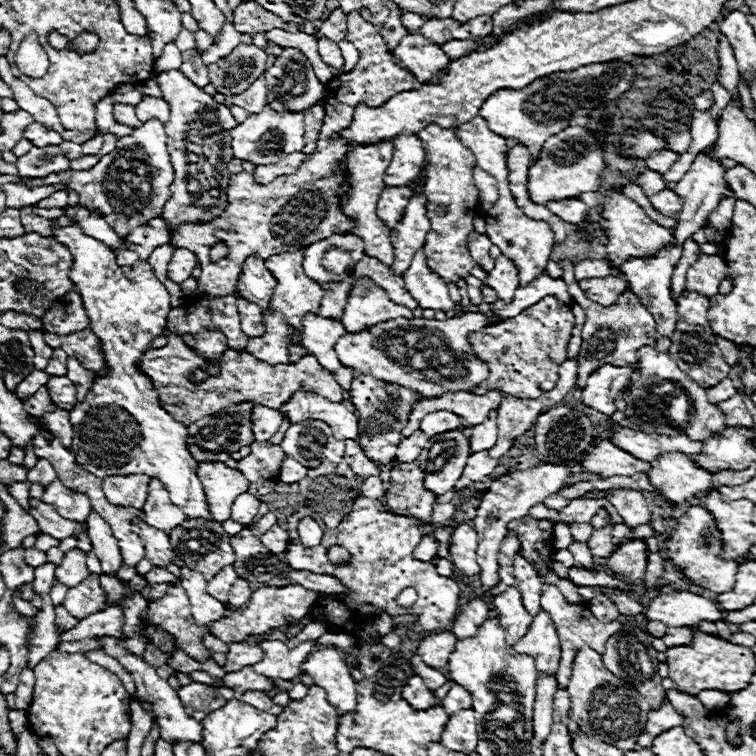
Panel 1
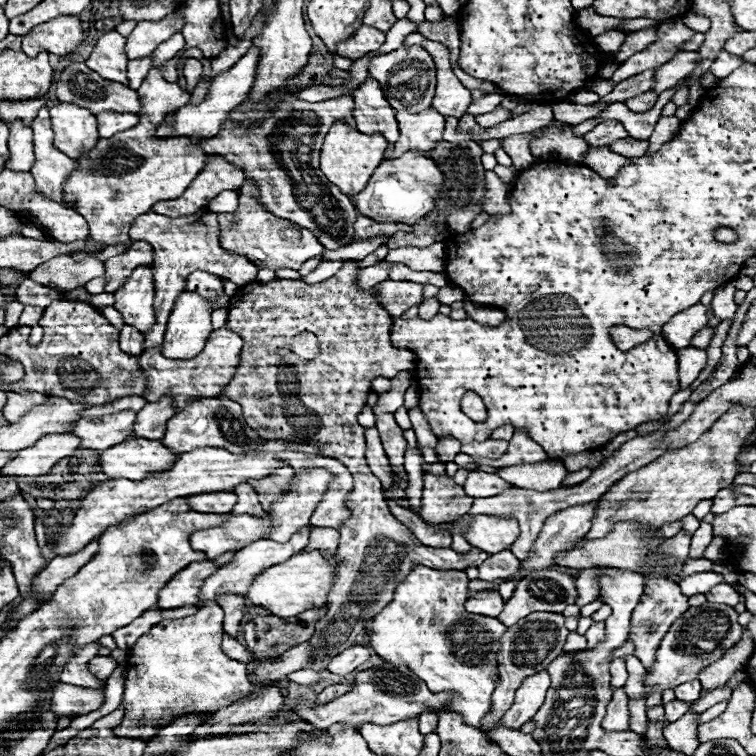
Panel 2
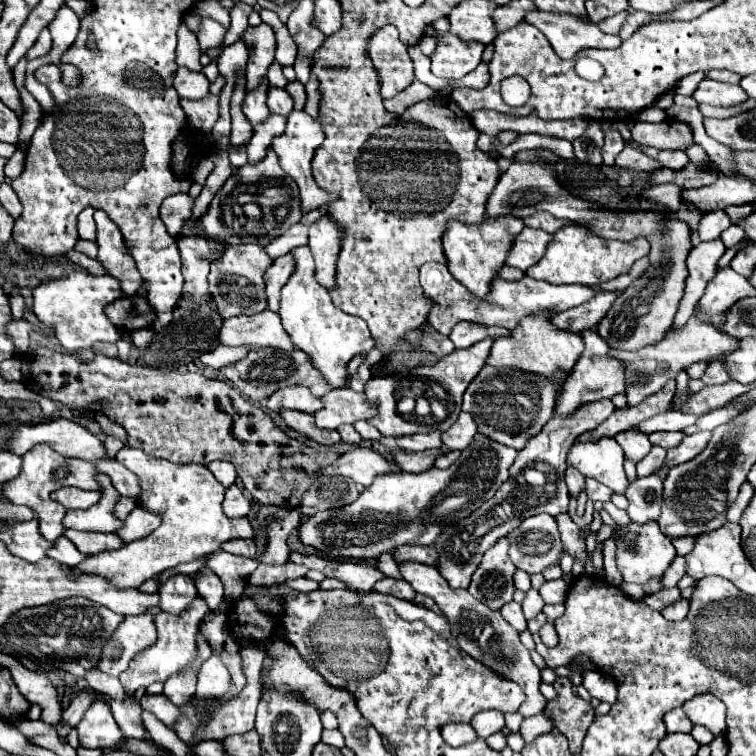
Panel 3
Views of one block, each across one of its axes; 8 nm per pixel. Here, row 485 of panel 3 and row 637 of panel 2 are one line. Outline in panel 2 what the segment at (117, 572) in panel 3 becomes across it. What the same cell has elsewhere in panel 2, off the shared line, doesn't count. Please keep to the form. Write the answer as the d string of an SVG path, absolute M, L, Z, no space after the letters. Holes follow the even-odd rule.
M208 604L208 608L200 608L192 616L160 620L138 638L128 650L128 672L122 700L126 716L122 724L114 728L114 736L148 740L156 730L152 724L148 724L148 728L136 728L136 724L132 724L136 716L160 722L170 720L176 712L218 712L250 692L252 682L248 680L248 666L224 656L221 650L223 619L222 608L218 604Z

